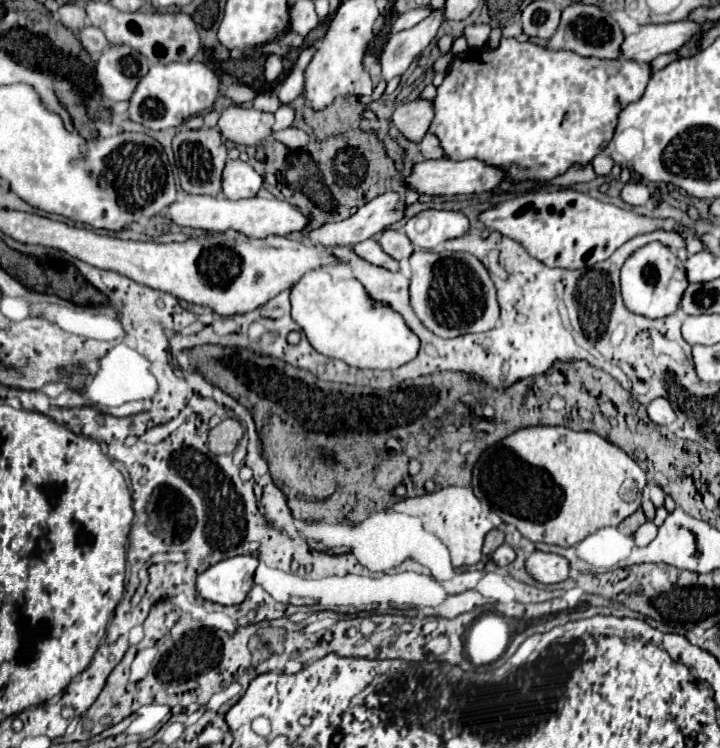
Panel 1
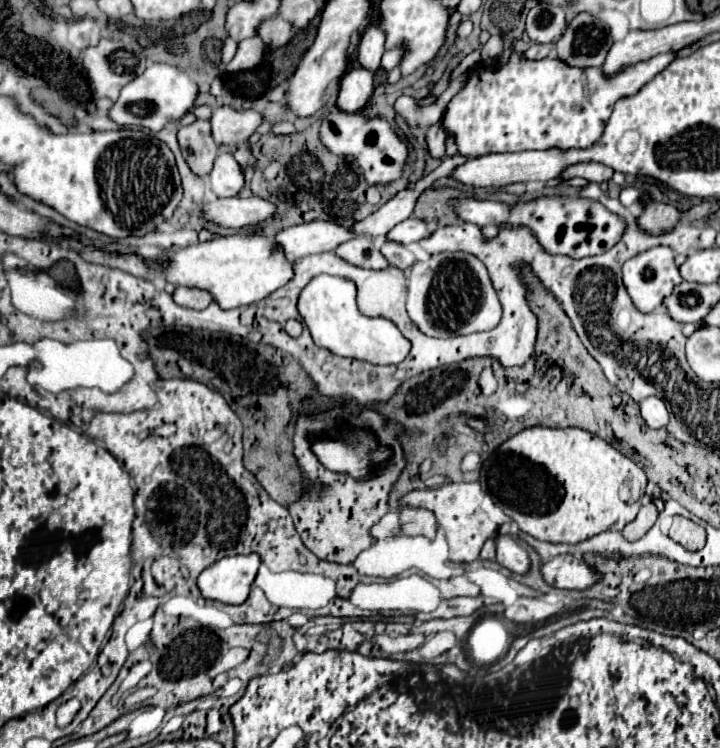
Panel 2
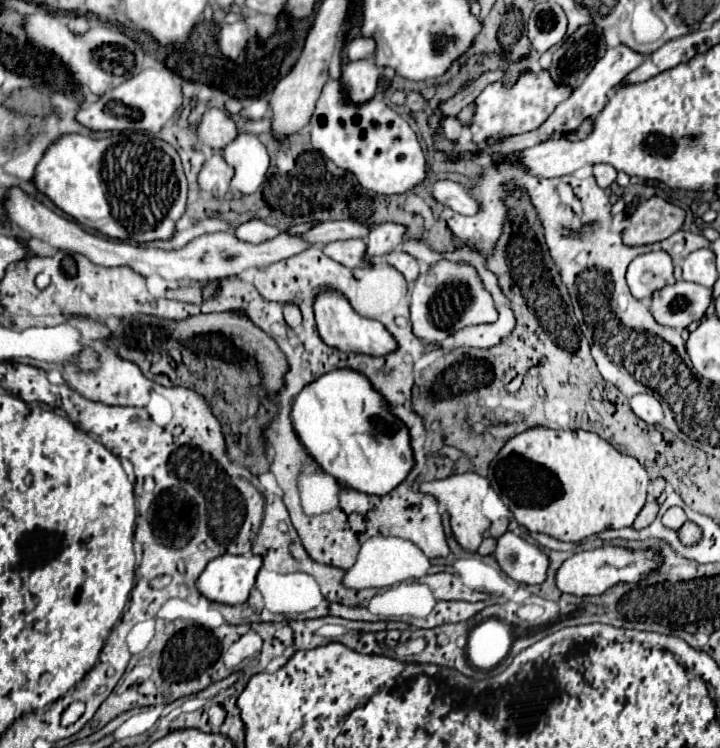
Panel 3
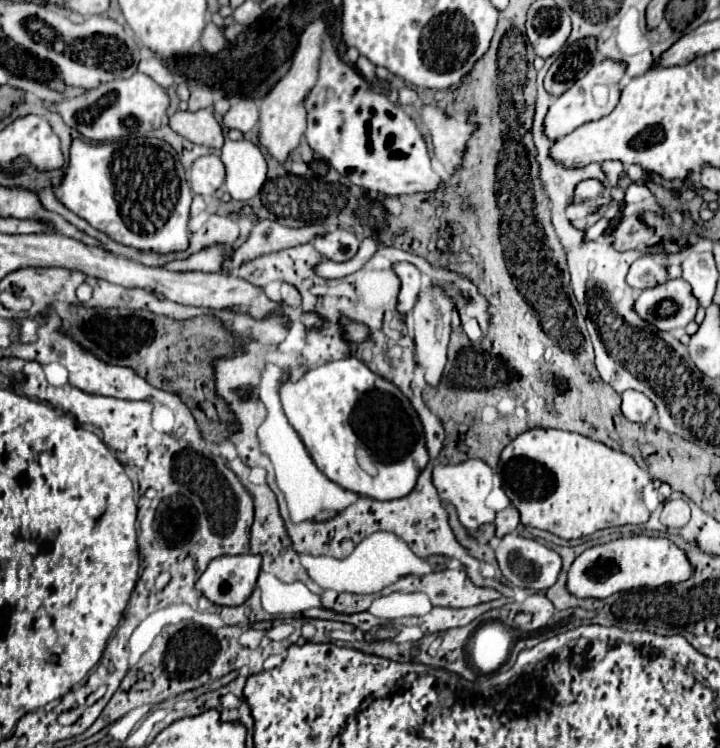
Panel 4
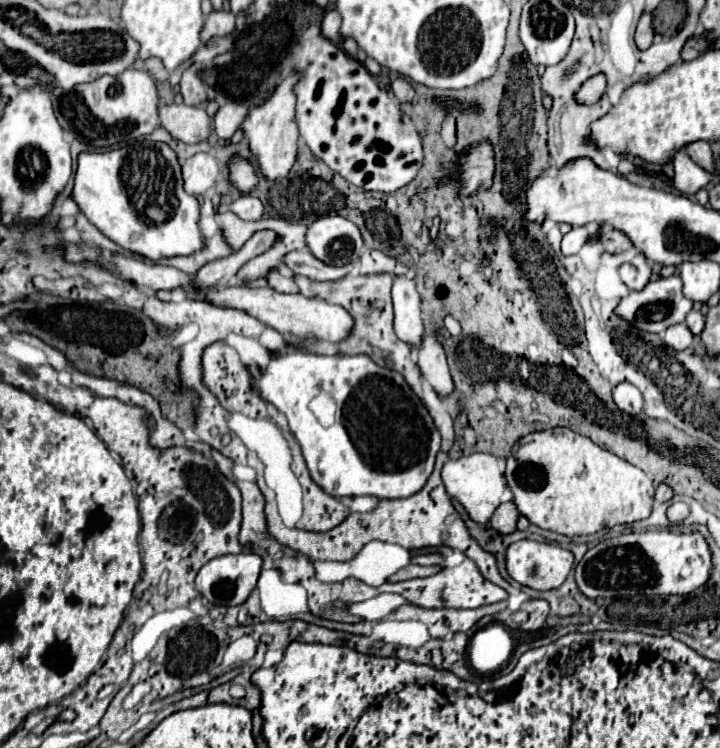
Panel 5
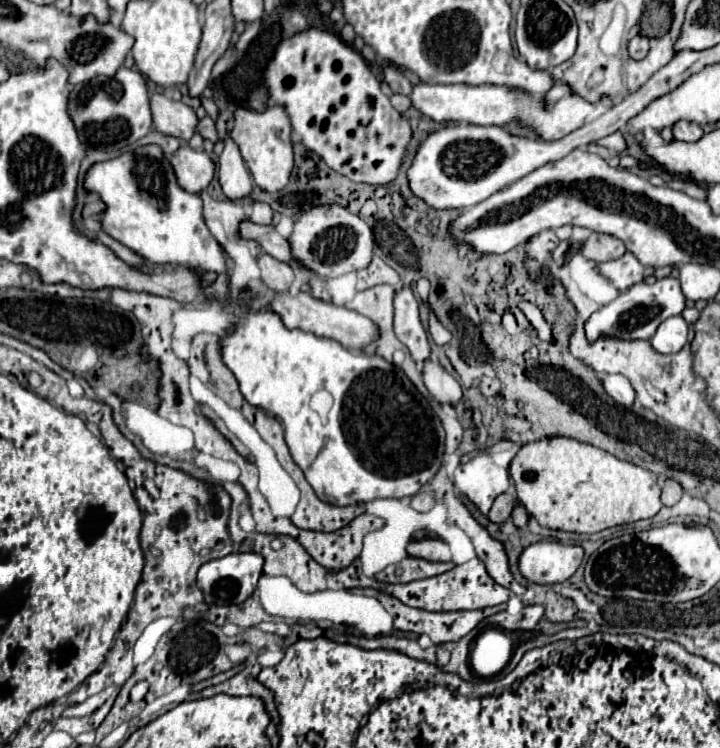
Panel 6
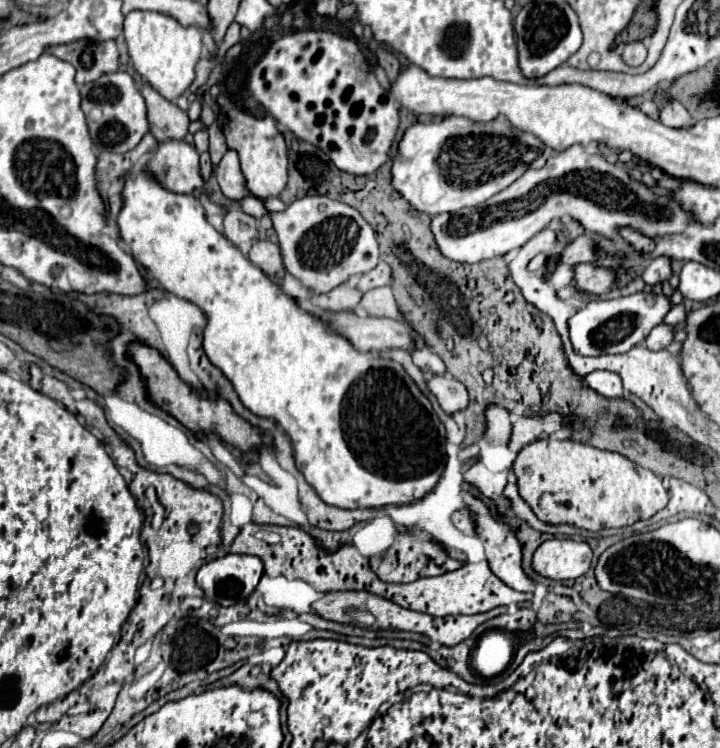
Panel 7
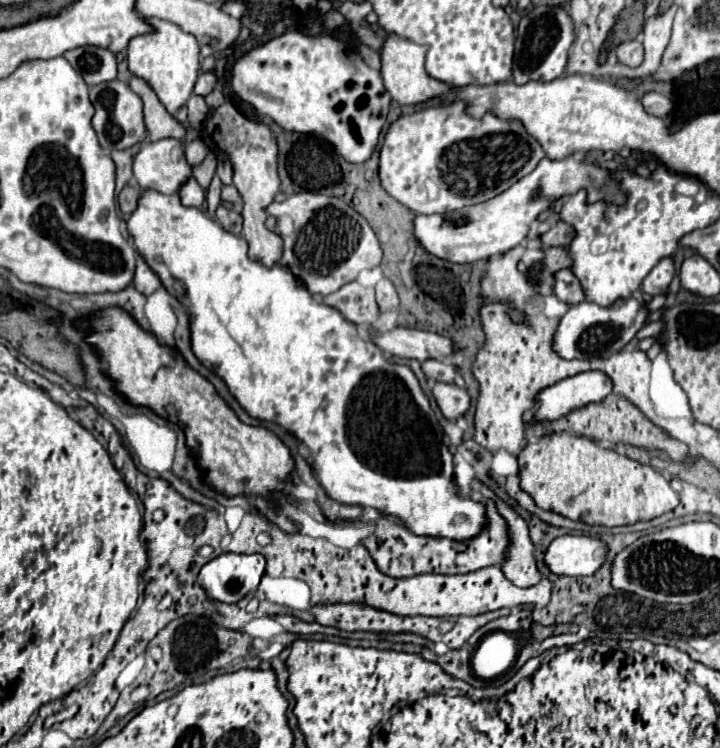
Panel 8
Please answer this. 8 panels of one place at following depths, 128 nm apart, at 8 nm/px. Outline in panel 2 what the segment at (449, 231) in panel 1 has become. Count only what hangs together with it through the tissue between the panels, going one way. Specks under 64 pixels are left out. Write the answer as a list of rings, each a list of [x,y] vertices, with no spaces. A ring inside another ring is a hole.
[[[406,218],[404,222],[400,222],[398,226],[394,226],[386,240],[392,240],[392,242],[398,242],[398,244],[412,244],[420,238],[426,238],[430,236],[430,230],[426,228],[426,222],[424,220],[418,220],[418,218]]]

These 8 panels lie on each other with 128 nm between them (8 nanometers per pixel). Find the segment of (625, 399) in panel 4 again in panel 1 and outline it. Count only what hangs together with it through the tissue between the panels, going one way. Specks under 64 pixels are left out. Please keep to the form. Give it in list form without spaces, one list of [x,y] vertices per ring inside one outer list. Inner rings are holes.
[[[664,398],[652,400],[646,410],[648,410],[650,420],[656,422],[656,424],[664,424],[664,426],[666,426],[666,424],[672,424],[672,422],[676,420],[676,414],[672,412],[672,406],[670,406],[668,400],[664,400]]]

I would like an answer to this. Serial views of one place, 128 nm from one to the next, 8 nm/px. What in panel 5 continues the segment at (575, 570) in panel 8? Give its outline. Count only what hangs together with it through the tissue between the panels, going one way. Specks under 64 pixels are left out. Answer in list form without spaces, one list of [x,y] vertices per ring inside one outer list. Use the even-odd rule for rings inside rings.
[[[520,540],[520,542],[514,542],[508,546],[506,550],[506,570],[508,574],[528,586],[528,588],[534,588],[534,590],[552,590],[552,588],[558,588],[566,576],[570,574],[574,566],[574,554],[566,548],[560,548],[556,544],[550,544],[550,542],[536,542],[536,540]]]

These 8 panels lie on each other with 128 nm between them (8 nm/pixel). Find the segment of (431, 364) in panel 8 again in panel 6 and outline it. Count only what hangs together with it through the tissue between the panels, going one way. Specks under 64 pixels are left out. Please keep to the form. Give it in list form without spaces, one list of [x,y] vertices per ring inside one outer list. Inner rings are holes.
[[[402,288],[394,296],[394,332],[396,338],[410,350],[414,362],[422,364],[430,358],[426,330],[418,318],[418,302],[410,288]]]

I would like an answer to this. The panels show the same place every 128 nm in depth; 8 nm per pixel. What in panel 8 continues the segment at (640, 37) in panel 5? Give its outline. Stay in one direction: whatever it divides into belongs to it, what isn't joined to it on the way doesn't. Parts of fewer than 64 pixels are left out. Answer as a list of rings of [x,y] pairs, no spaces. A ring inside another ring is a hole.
[[[628,40],[628,42],[622,42],[618,48],[616,48],[616,54],[618,54],[618,60],[626,66],[638,66],[644,58],[644,52],[642,52],[642,44],[638,40]]]

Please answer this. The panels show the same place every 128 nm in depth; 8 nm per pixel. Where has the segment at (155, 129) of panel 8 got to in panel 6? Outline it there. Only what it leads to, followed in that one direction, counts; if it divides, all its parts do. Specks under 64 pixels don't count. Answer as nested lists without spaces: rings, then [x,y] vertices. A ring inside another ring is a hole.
[[[152,94],[150,108],[152,108],[154,128],[160,134],[182,138],[186,142],[192,138],[198,118],[190,106],[186,106],[184,102],[176,102],[166,94]]]

